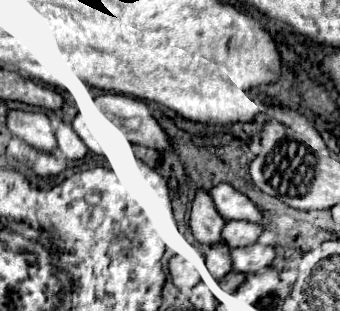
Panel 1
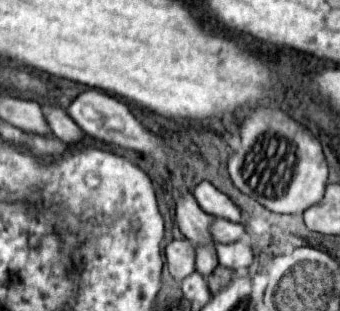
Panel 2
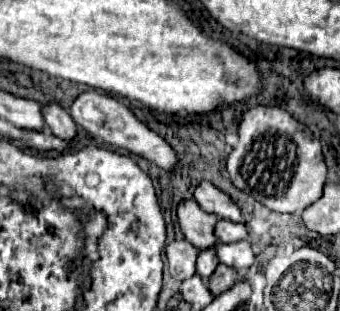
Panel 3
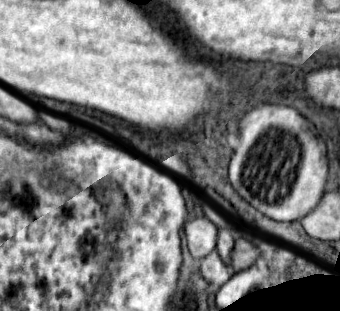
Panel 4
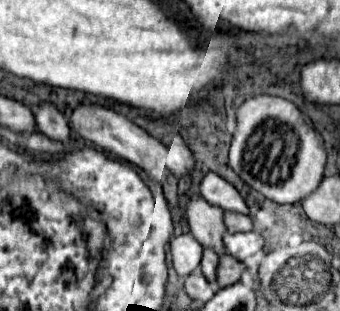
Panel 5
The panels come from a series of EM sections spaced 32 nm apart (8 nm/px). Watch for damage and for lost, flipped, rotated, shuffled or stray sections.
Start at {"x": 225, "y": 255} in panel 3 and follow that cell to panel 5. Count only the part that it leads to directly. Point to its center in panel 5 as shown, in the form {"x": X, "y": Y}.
{"x": 240, "y": 246}

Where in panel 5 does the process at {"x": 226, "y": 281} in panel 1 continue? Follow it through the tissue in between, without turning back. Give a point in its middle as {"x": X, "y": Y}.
{"x": 230, "y": 271}

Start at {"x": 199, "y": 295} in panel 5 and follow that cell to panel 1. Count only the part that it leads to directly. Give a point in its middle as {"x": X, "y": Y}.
{"x": 203, "y": 296}

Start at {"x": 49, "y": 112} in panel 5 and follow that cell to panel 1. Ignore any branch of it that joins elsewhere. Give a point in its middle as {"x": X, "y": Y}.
{"x": 68, "y": 142}

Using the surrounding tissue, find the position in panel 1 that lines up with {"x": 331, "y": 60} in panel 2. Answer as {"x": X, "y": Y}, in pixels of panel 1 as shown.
{"x": 330, "y": 43}

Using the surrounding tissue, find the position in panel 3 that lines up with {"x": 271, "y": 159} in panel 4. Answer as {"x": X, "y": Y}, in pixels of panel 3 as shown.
{"x": 267, "y": 155}

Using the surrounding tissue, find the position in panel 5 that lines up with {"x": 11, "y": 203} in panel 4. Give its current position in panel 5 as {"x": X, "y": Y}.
{"x": 11, "y": 216}

